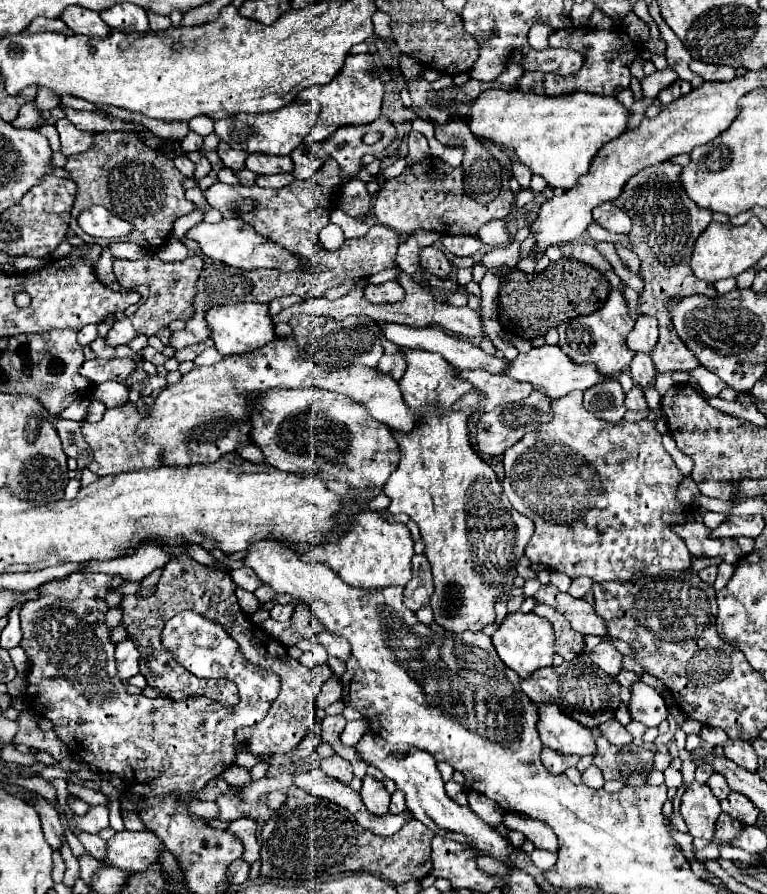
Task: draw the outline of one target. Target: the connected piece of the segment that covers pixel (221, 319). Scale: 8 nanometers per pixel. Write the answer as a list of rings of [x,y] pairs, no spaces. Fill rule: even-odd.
[[[239,303],[233,307],[217,305],[207,311],[205,319],[207,319],[207,325],[211,327],[211,339],[215,341],[215,349],[221,355],[245,355],[255,349],[261,349],[263,345],[275,339],[273,321],[269,317],[267,305],[263,303]]]

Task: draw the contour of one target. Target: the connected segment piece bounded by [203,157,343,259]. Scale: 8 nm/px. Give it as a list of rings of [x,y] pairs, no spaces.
[[[327,157],[323,167],[305,181],[293,181],[283,189],[261,189],[257,185],[225,185],[213,183],[209,189],[203,191],[203,197],[213,209],[219,209],[225,219],[239,217],[255,227],[257,233],[269,237],[273,243],[301,253],[307,259],[319,257],[323,253],[323,245],[319,241],[319,231],[329,223],[329,213],[337,205],[337,195],[343,187],[339,165],[333,157]]]

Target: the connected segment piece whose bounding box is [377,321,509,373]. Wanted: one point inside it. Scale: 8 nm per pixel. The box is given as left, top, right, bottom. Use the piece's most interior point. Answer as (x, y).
(462, 354)

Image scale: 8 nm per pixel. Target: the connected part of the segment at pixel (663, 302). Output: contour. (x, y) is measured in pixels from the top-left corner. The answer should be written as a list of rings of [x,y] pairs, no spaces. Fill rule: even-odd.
[[[671,161],[653,165],[631,177],[623,189],[623,195],[613,201],[619,207],[625,201],[625,213],[629,213],[633,227],[637,227],[637,231],[629,233],[629,241],[631,241],[631,251],[641,261],[639,275],[643,279],[643,291],[639,293],[639,313],[655,317],[659,323],[659,343],[650,353],[659,373],[691,371],[693,367],[699,365],[697,357],[689,349],[685,349],[685,343],[681,343],[681,339],[673,331],[667,313],[667,303],[679,295],[681,297],[717,295],[715,287],[707,281],[697,279],[689,267],[693,245],[697,237],[703,233],[703,229],[711,223],[711,211],[699,209],[697,205],[693,205],[693,201],[689,201],[689,197],[685,195],[679,183],[679,175],[681,175],[681,167],[673,165]]]

